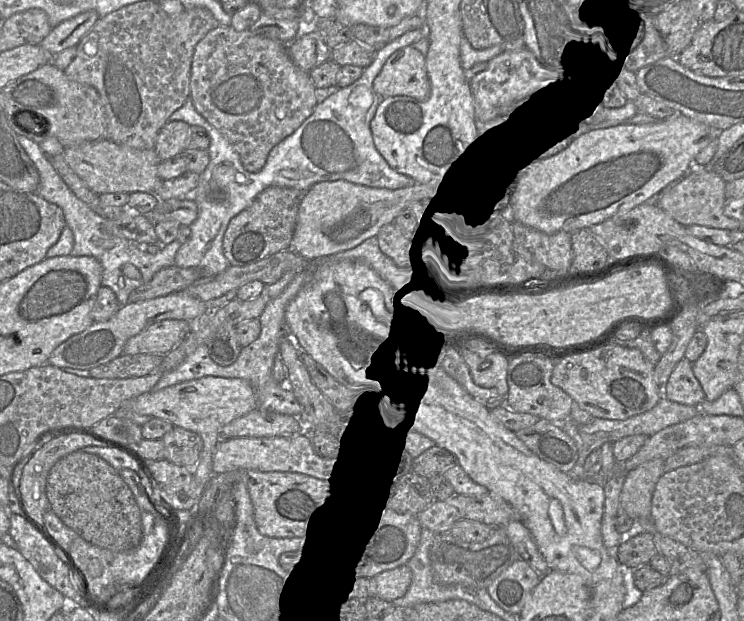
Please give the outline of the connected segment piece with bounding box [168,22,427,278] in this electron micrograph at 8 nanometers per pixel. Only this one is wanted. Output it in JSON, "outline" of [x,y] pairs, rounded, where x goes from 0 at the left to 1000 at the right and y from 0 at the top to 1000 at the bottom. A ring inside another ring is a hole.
{"outline":[[[573,35],[566,45],[548,50],[503,85],[500,101],[488,111],[485,124],[472,137],[454,142],[450,150],[434,164],[426,166],[421,182],[388,219],[368,235],[360,248],[355,271],[345,277],[333,277],[325,266],[321,248],[310,230],[289,205],[286,205],[261,172],[257,151],[245,172],[230,184],[226,196],[246,195],[255,203],[273,205],[282,221],[282,259],[276,275],[269,282],[267,295],[259,309],[259,322],[266,332],[266,349],[255,362],[257,383],[245,393],[235,411],[235,428],[241,432],[270,433],[276,446],[285,448],[301,438],[309,425],[300,404],[300,382],[309,354],[335,333],[344,317],[362,301],[387,301],[411,309],[421,298],[438,293],[464,290],[476,296],[503,303],[532,306],[552,300],[559,293],[550,283],[526,271],[520,259],[505,240],[497,208],[497,198],[504,187],[513,158],[503,147],[501,132],[520,95],[534,81],[555,72],[569,58],[574,61]]]}

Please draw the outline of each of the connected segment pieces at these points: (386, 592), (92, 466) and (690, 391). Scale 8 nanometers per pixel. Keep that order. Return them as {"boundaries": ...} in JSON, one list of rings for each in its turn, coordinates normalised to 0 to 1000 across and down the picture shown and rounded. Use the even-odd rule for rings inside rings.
{"boundaries":[[[[547,908],[520,918],[501,931],[501,958],[519,968],[542,961],[554,936],[554,921]]],[[[114,723],[81,739],[62,775],[67,820],[112,868],[155,889],[183,882],[192,865],[190,823],[159,758],[133,734]]],[[[917,576],[905,594],[892,623],[892,636],[902,646],[938,654],[949,644],[948,633],[930,597],[930,585]]]]}

